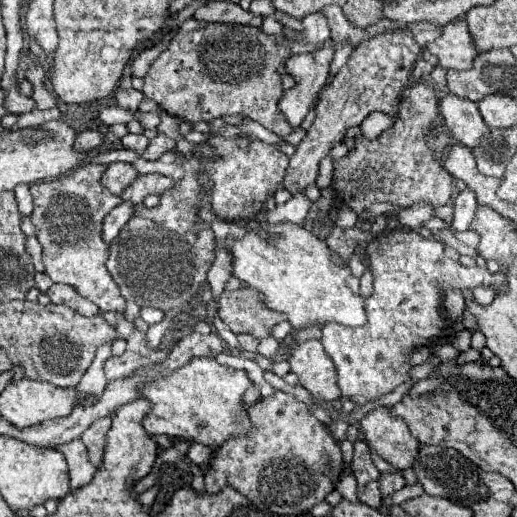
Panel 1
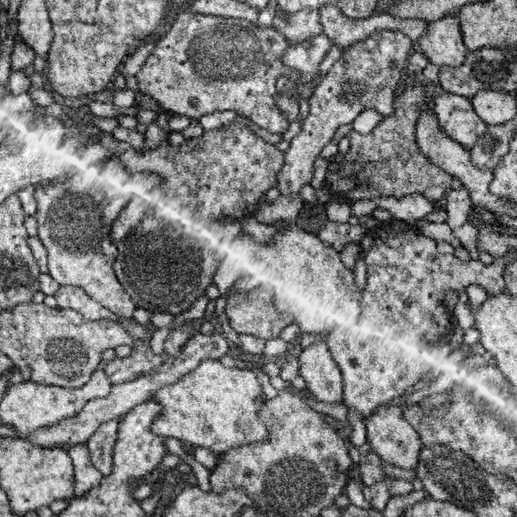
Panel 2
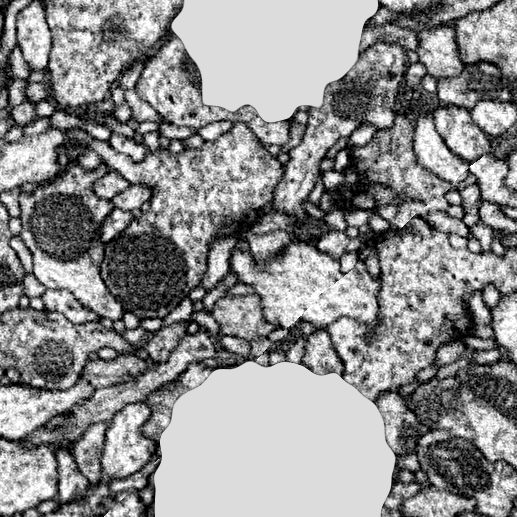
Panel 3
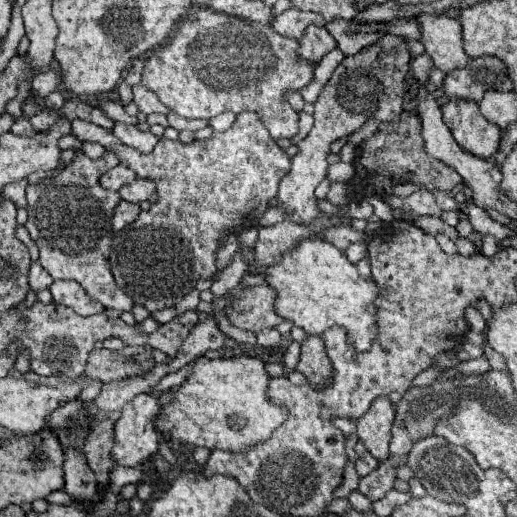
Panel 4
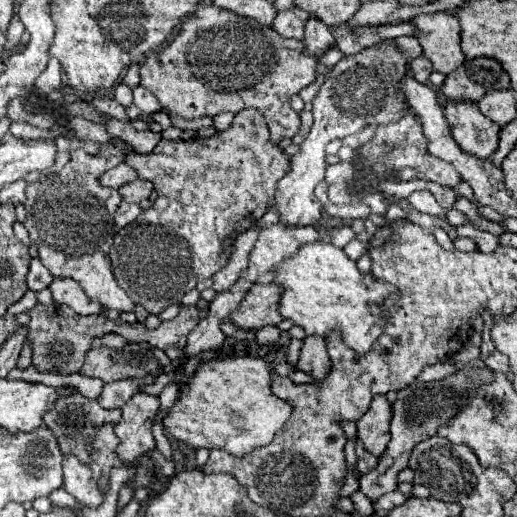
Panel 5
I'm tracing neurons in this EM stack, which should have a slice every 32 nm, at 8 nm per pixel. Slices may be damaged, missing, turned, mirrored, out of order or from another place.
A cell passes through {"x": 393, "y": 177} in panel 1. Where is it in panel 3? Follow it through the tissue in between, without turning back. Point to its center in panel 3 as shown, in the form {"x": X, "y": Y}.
{"x": 379, "y": 173}

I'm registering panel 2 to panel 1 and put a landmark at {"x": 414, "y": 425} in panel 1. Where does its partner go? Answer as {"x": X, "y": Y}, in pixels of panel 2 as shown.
{"x": 420, "y": 429}

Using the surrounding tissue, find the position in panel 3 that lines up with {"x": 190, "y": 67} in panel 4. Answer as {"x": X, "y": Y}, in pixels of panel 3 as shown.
{"x": 182, "y": 75}

